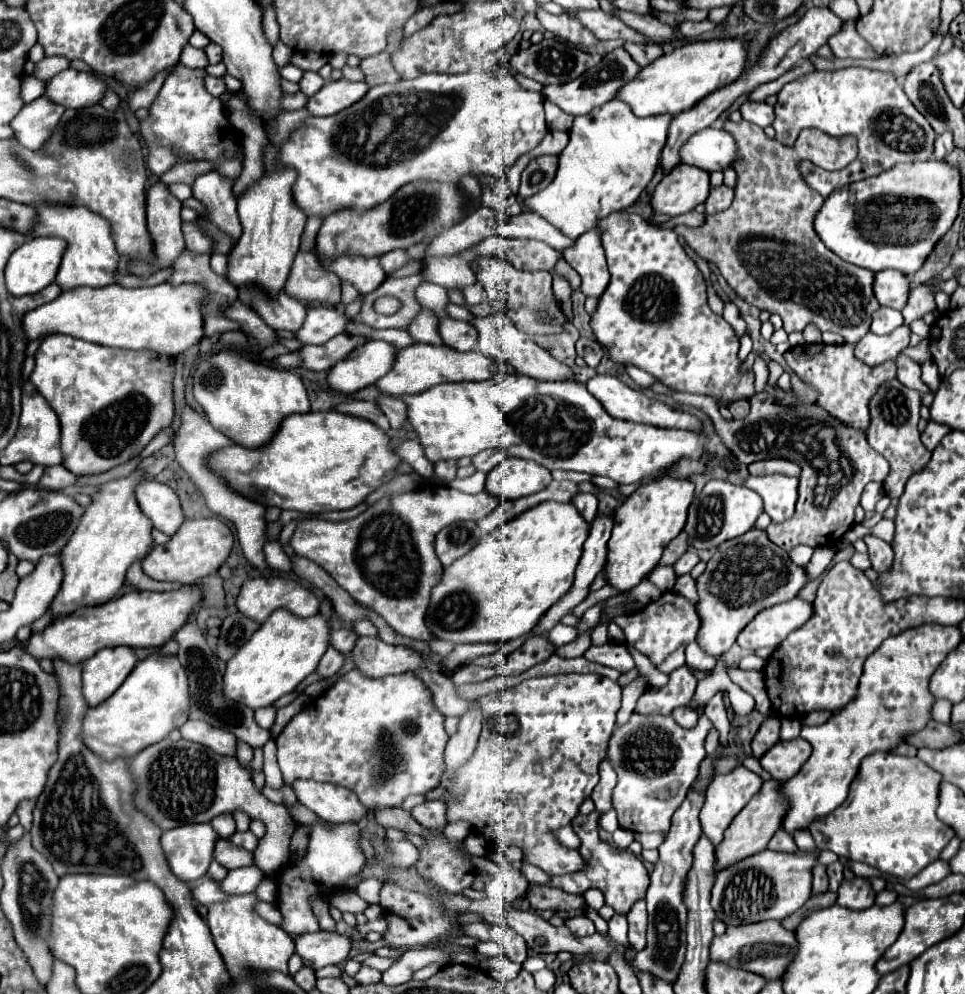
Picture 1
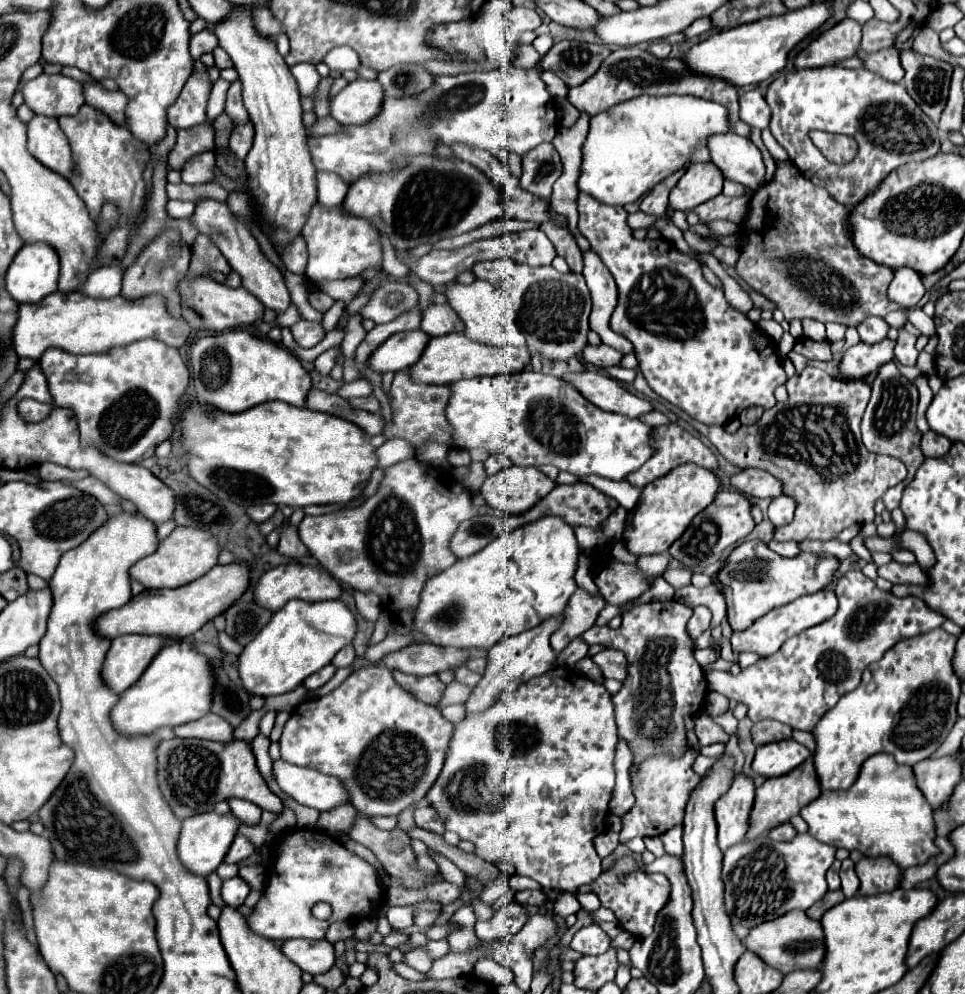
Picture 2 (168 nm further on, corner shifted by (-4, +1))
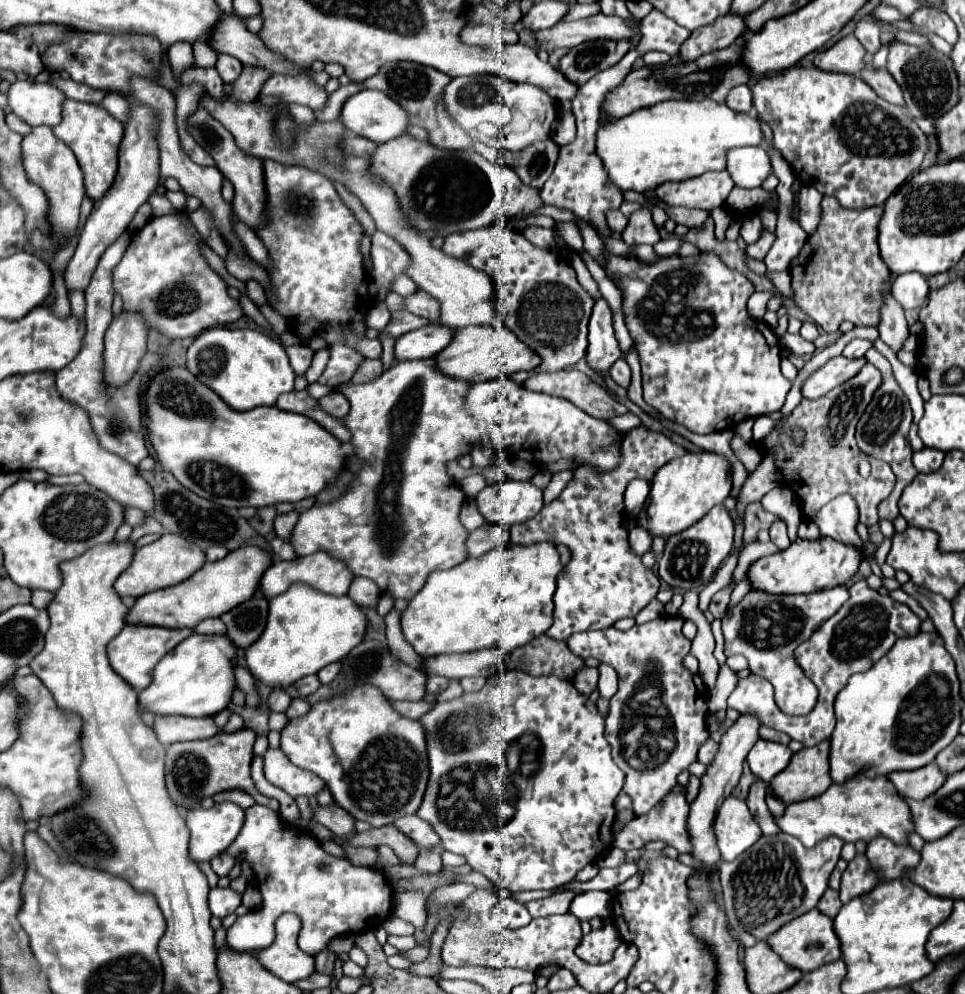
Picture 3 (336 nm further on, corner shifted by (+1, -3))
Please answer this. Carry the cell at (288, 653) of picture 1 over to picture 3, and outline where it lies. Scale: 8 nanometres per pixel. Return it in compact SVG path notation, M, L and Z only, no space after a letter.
M295 584L269 602L269 618L263 634L245 650L245 662L253 678L271 688L287 688L307 674L337 662L355 648L365 634L365 614L349 596L327 596L305 584Z

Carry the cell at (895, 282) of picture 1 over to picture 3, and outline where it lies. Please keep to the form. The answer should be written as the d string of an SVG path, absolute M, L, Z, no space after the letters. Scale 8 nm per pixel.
M915 272L899 274L891 288L891 296L903 306L903 310L921 308L927 294L929 294L927 278L921 274L915 274Z

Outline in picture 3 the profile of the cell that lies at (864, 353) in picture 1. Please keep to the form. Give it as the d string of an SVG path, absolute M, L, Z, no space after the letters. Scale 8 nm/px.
M845 356L831 358L823 368L819 368L813 376L807 378L807 382L803 384L803 396L819 398L827 394L831 388L857 376L865 364L867 364L865 358L845 358Z

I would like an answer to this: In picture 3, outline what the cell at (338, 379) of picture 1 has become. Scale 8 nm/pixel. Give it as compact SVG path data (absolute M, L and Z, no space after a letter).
M423 326L419 330L407 332L395 340L395 360L427 360L441 352L451 342L453 330L447 326Z

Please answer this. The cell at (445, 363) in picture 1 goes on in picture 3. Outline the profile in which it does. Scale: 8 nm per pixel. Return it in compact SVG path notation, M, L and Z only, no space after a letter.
M469 326L469 328L453 330L451 344L435 356L435 368L441 374L465 382L507 378L519 370L533 370L537 364L539 364L539 356L527 346L523 346L523 342L519 342L519 338L515 338L511 330L507 330L505 326L495 326L495 328Z

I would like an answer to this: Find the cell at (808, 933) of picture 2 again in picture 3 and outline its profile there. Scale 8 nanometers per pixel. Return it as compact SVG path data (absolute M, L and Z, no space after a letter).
M809 910L807 914L793 918L777 932L773 932L769 938L765 938L765 942L787 966L797 968L801 972L811 972L823 964L839 960L839 940L833 932L833 920L819 914L817 910Z

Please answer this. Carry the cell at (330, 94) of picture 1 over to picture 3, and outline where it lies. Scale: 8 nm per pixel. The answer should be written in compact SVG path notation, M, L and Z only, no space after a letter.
M361 90L345 100L341 108L343 126L375 144L401 136L409 122L397 102L379 90Z

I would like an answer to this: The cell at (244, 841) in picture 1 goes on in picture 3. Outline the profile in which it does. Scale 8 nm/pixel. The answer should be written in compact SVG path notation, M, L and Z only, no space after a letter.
M225 852L211 860L211 866L213 866L213 870L217 872L217 876L227 876L227 874L231 872L233 864L235 864L235 858L233 858L231 854L225 854Z

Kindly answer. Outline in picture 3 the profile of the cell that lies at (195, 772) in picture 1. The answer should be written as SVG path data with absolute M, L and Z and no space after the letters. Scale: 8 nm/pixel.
M243 728L233 734L219 732L215 738L197 740L197 742L177 742L167 748L165 754L165 786L171 800L183 808L193 810L201 806L203 798L211 798L225 790L243 790L255 798L257 804L269 806L271 810L279 810L279 802L259 794L251 780L251 758L253 758L253 742L255 732Z

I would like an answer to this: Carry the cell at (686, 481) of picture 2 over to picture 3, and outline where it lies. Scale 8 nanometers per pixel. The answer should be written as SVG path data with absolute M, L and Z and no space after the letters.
M689 452L683 458L675 458L663 466L651 480L651 492L645 506L647 524L643 526L651 536L669 538L699 522L713 506L723 504L731 492L731 468L729 462L715 452Z

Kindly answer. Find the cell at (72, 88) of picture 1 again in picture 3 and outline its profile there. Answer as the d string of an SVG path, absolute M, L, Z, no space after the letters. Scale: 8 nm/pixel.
M15 80L9 88L9 108L29 126L55 126L61 122L61 106L65 94L51 82L39 84L31 80Z

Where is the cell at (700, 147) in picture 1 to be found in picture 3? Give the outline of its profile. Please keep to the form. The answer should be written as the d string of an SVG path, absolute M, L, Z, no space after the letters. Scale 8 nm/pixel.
M733 148L727 152L727 172L737 184L763 184L771 174L771 162L763 148Z

